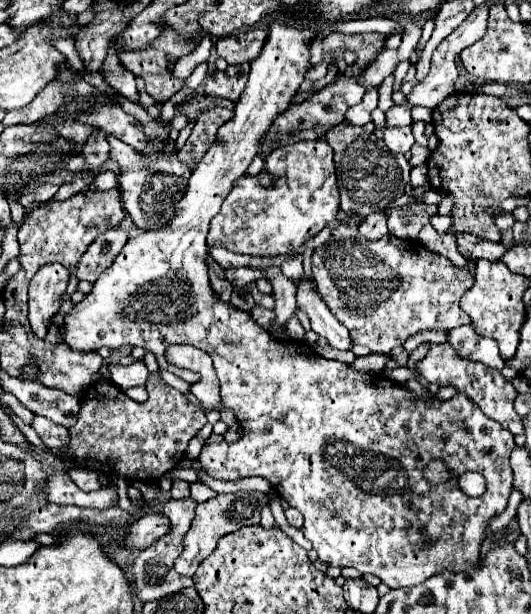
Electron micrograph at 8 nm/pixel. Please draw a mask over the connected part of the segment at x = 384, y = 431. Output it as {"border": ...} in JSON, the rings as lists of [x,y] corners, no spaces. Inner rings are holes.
{"border":[[[272,23],[270,25],[270,33],[268,33],[268,39],[260,51],[260,55],[252,61],[252,69],[250,69],[250,77],[248,77],[248,83],[246,83],[246,89],[242,91],[240,99],[236,101],[236,107],[234,107],[234,119],[228,121],[226,125],[220,127],[218,131],[218,141],[216,145],[212,145],[212,149],[202,157],[202,161],[198,163],[196,171],[192,171],[190,175],[190,181],[188,181],[188,187],[186,187],[186,193],[184,197],[180,199],[180,203],[176,203],[176,215],[172,219],[172,223],[160,227],[160,231],[144,231],[140,233],[138,237],[132,237],[128,239],[128,243],[124,245],[124,249],[120,251],[120,255],[114,259],[114,265],[108,267],[100,279],[94,283],[94,291],[90,295],[86,295],[86,299],[82,299],[78,305],[74,305],[74,311],[66,317],[66,325],[62,329],[62,337],[66,339],[66,343],[72,347],[72,349],[78,349],[78,351],[98,351],[100,347],[108,347],[108,349],[118,349],[122,345],[140,345],[144,347],[146,351],[154,353],[156,361],[160,363],[160,369],[162,371],[170,371],[174,375],[178,375],[180,379],[188,381],[188,383],[196,383],[200,381],[200,375],[198,373],[192,373],[192,371],[186,371],[186,369],[178,369],[174,365],[168,365],[168,361],[164,359],[164,351],[168,345],[174,345],[174,343],[184,343],[184,345],[194,345],[198,349],[204,349],[212,361],[214,361],[214,369],[216,369],[216,375],[220,379],[220,395],[222,395],[222,407],[230,407],[236,417],[238,417],[238,423],[242,425],[242,437],[234,443],[228,443],[222,441],[219,443],[209,443],[204,444],[202,447],[202,453],[198,455],[198,461],[200,461],[200,467],[204,473],[208,473],[210,477],[214,479],[220,479],[220,481],[238,481],[238,479],[246,479],[246,477],[264,477],[268,483],[272,483],[272,487],[278,491],[278,495],[282,499],[288,501],[290,507],[296,507],[302,515],[304,515],[304,527],[302,527],[302,533],[306,539],[312,541],[314,549],[318,551],[318,557],[320,561],[332,565],[332,567],[354,567],[358,569],[360,573],[372,573],[376,577],[382,579],[382,583],[386,583],[390,589],[400,589],[400,587],[412,587],[412,585],[420,585],[424,583],[428,577],[440,573],[440,571],[466,571],[468,567],[476,565],[478,557],[480,557],[480,545],[484,541],[484,529],[486,529],[486,523],[500,515],[504,509],[506,509],[506,503],[508,503],[508,495],[512,491],[512,469],[510,469],[510,453],[514,449],[514,435],[504,431],[504,427],[500,427],[500,423],[488,419],[466,395],[454,395],[452,399],[444,401],[444,403],[438,403],[432,395],[430,403],[428,401],[422,401],[422,399],[416,399],[416,403],[408,401],[412,397],[416,397],[416,393],[412,391],[406,391],[404,387],[398,387],[396,383],[388,381],[388,379],[382,379],[382,377],[376,377],[376,375],[366,375],[366,373],[360,373],[356,369],[352,369],[350,365],[346,363],[340,363],[340,361],[328,361],[324,357],[320,357],[310,345],[306,345],[304,341],[288,341],[288,339],[276,339],[274,335],[270,335],[266,329],[262,329],[250,313],[246,311],[240,311],[236,309],[234,305],[222,301],[220,297],[216,297],[212,285],[210,285],[210,279],[208,279],[208,267],[204,263],[204,257],[208,253],[208,247],[206,247],[206,233],[208,233],[208,225],[212,221],[212,217],[220,211],[222,207],[222,201],[226,199],[226,195],[232,191],[232,185],[238,177],[242,177],[248,169],[248,165],[252,163],[254,155],[258,153],[258,147],[260,147],[260,141],[264,137],[264,133],[268,131],[268,127],[272,125],[274,117],[282,111],[288,109],[290,105],[290,99],[292,95],[296,95],[296,91],[300,89],[302,81],[304,81],[304,75],[310,67],[310,43],[314,41],[316,37],[316,31],[310,29],[310,27],[290,27],[290,25],[280,25],[280,23]],[[436,457],[444,457],[446,463],[450,465],[450,469],[456,473],[456,475],[462,475],[462,473],[468,473],[468,471],[476,471],[476,473],[482,473],[484,479],[486,479],[486,493],[480,497],[480,499],[472,499],[468,497],[460,487],[458,487],[458,481],[452,479],[452,481],[446,481],[444,485],[430,485],[428,481],[422,481],[424,479],[424,467],[436,459]]]}

